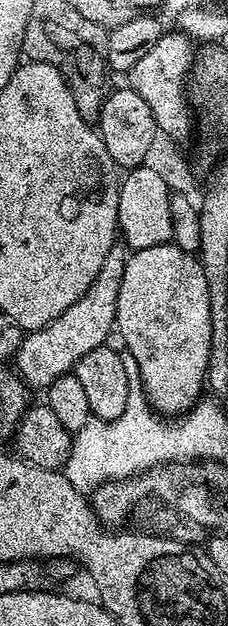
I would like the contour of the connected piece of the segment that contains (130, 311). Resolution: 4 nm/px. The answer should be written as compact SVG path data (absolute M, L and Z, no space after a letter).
M144 244L137 254L127 255L125 276L118 293L115 325L121 334L122 346L138 360L138 372L144 385L144 397L161 416L180 416L192 409L201 397L204 377L208 374L208 357L212 354L212 321L210 320L210 288L206 284L199 257L182 252L174 244Z

